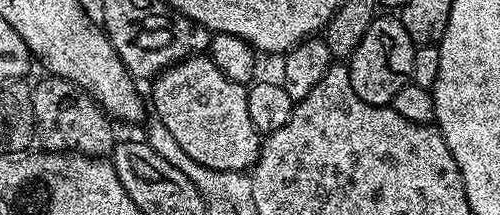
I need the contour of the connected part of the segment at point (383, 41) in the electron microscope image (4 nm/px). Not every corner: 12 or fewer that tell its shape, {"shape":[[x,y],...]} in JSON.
{"shape":[[377,16],[349,59],[353,92],[390,106],[411,82],[415,41]]}

